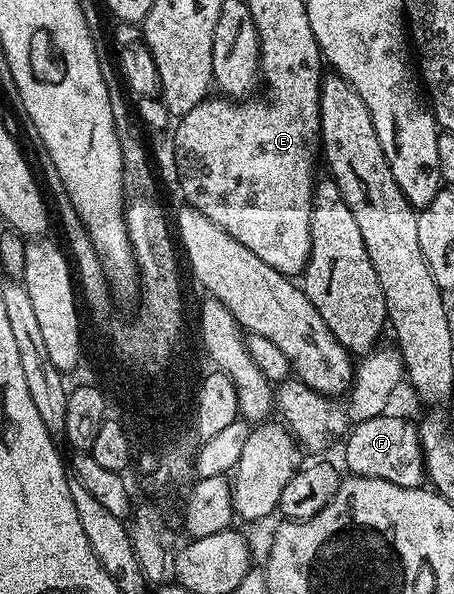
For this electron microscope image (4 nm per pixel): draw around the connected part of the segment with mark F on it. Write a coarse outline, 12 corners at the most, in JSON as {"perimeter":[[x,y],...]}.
{"perimeter":[[385,412],[346,434],[351,475],[427,481],[418,426]]}

